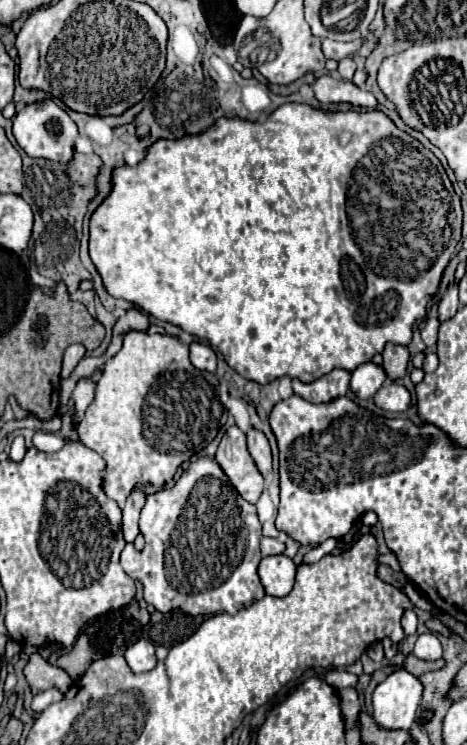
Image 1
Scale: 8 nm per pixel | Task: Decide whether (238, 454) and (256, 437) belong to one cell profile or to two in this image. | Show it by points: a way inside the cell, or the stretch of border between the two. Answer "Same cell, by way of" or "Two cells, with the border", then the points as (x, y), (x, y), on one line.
Two cells, with the border (246, 434), (248, 450), (250, 451), (250, 454), (252, 455), (252, 458), (254, 459), (254, 462), (256, 463), (258, 470), (264, 476), (266, 476)

